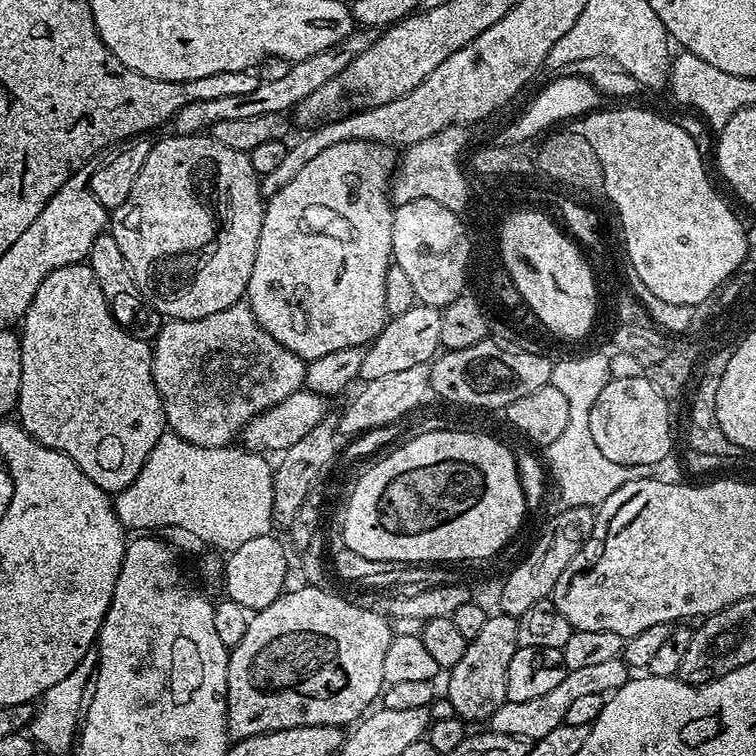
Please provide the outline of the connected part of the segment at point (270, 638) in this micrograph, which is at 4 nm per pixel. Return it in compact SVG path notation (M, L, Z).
M311 588L284 591L270 606L255 613L249 619L246 634L242 642L238 642L228 654L228 735L233 741L245 740L258 734L266 734L274 730L290 730L294 726L318 726L319 728L335 728L337 726L352 726L357 723L381 699L386 687L382 678L382 661L386 659L386 650L392 641L389 617L383 611L363 608L360 604L351 604L324 588Z

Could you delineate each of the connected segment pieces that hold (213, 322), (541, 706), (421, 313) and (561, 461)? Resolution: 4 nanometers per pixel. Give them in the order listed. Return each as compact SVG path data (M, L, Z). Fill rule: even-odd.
M246 302L235 304L234 306L226 306L226 310L218 310L218 314L210 314L210 318L198 318L197 320L170 320L165 319L164 325L160 328L156 340L152 344L152 373L154 380L158 386L158 392L164 403L164 413L168 419L167 427L176 435L181 436L186 442L190 442L196 446L203 448L227 448L233 443L232 440L243 433L244 427L251 422L255 416L262 414L266 410L270 410L270 406L278 406L278 402L282 402L286 398L290 398L290 394L301 391L305 387L304 369L306 361L298 354L294 354L290 350L286 350L286 346L282 346L282 342L278 342L272 337L263 326L258 322L258 318L252 313L252 308Z
M620 658L601 664L592 664L573 672L568 671L566 678L562 678L562 682L558 682L558 686L554 686L554 690L542 694L539 698L530 698L526 702L505 700L502 706L498 706L498 710L494 710L490 721L491 731L517 736L529 742L538 738L546 738L546 734L550 734L550 730L554 730L554 726L564 723L567 708L579 696L585 694L604 696L617 692L628 679L630 679L630 668Z
M417 303L406 314L391 317L376 339L364 348L364 357L360 367L361 381L384 377L389 373L399 373L413 366L427 365L441 351L442 338L441 309L431 308L428 304Z
M607 351L568 356L553 363L551 383L562 390L570 406L570 422L566 422L566 430L546 446L546 468L554 488L560 491L559 503L565 508L598 506L628 482L628 476L624 476L626 466L605 458L590 435L590 406L594 406L598 394L602 394L602 386L606 386L612 377L612 361Z

